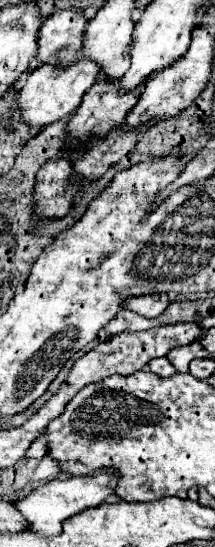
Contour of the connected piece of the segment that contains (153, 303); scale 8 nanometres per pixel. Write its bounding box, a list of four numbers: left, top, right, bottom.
[122,294,168,318]

